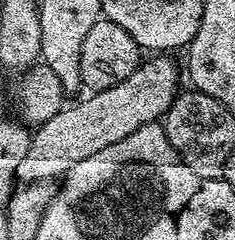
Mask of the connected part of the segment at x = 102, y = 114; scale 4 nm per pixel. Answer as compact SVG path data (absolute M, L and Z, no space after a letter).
M170 56L151 58L154 58L151 62L146 60L138 65L136 72L132 72L132 76L128 76L128 80L120 80L120 84L116 84L116 88L95 90L86 96L90 98L76 103L75 106L67 105L60 112L56 112L56 116L52 116L52 120L43 122L41 126L37 127L30 135L28 152L24 152L24 160L20 160L19 183L61 179L77 162L88 160L88 156L100 152L100 148L108 148L108 144L116 144L116 140L124 140L124 136L132 136L132 132L136 132L136 128L144 128L144 124L165 119L168 108L180 93L178 66L170 59L173 58Z

